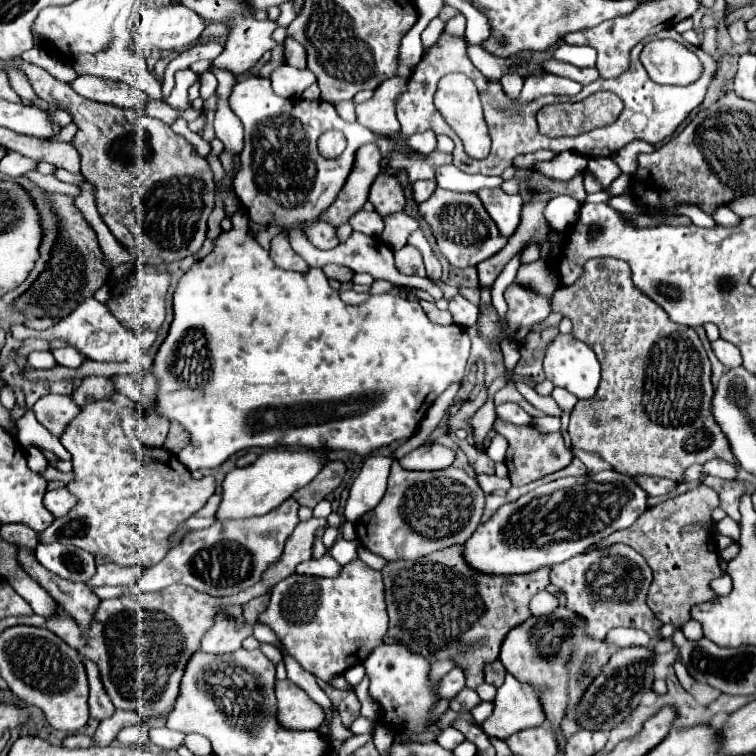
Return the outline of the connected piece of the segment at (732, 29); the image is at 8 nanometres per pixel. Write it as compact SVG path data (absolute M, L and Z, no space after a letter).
M742 19L730 23L730 25L728 25L728 33L730 33L730 37L734 39L734 43L744 43L744 41L748 39L748 31L746 31L746 25L744 25Z

